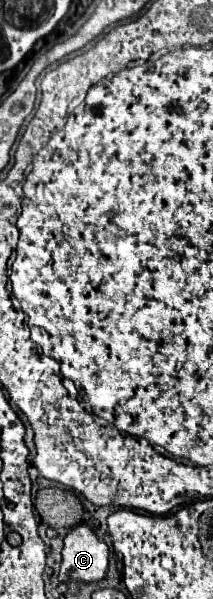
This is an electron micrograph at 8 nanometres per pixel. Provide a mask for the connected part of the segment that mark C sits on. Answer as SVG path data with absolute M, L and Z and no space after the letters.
M76 525L64 539L60 581L100 583L108 569L108 545L88 525Z

